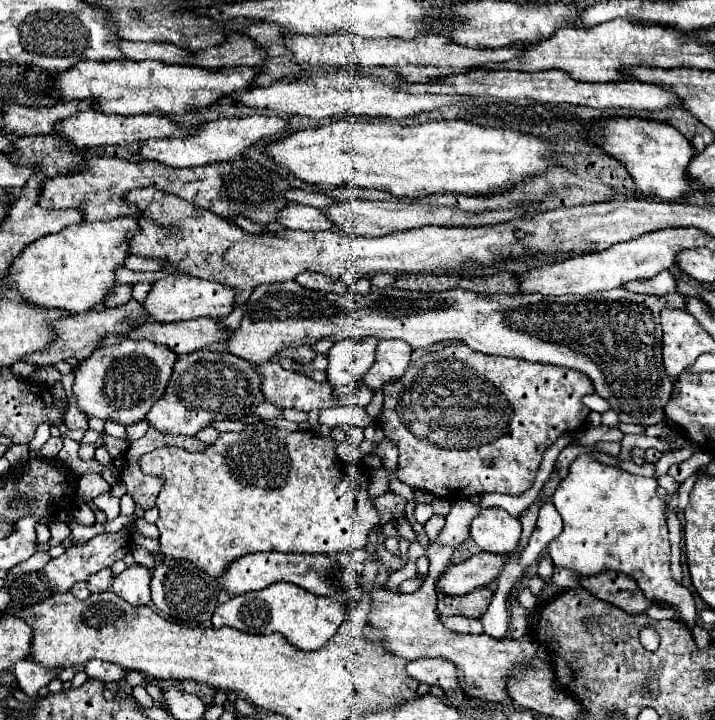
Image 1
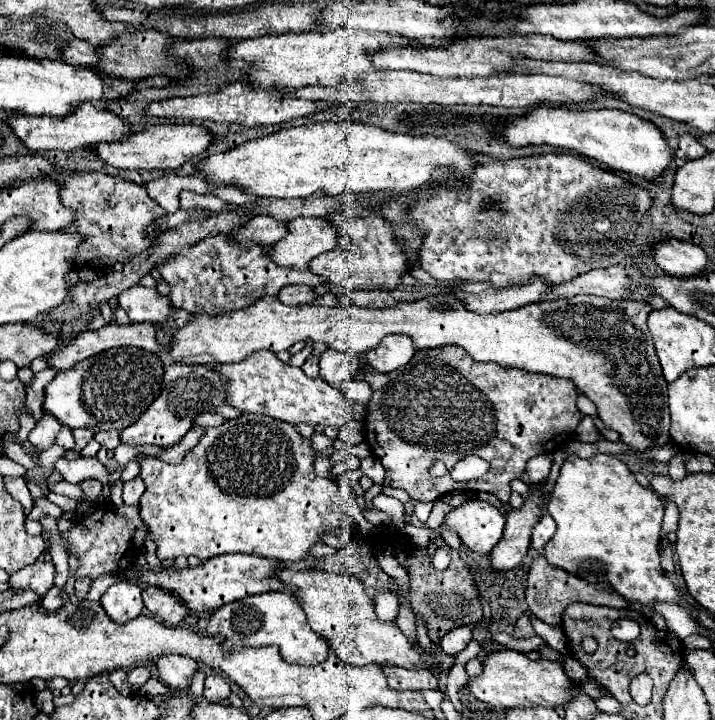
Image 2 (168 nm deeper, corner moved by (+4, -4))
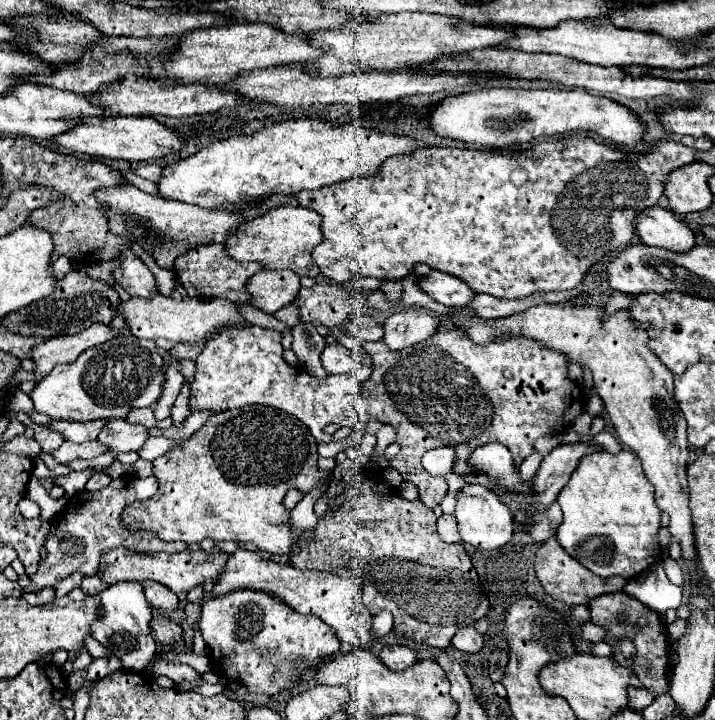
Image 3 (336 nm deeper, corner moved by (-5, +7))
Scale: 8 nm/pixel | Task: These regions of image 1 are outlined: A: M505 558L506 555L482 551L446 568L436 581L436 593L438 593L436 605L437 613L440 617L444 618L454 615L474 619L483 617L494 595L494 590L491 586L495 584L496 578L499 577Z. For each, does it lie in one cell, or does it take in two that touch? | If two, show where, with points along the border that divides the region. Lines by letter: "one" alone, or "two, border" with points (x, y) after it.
A: two, border (490, 586), (482, 585), (463, 595), (438, 595)

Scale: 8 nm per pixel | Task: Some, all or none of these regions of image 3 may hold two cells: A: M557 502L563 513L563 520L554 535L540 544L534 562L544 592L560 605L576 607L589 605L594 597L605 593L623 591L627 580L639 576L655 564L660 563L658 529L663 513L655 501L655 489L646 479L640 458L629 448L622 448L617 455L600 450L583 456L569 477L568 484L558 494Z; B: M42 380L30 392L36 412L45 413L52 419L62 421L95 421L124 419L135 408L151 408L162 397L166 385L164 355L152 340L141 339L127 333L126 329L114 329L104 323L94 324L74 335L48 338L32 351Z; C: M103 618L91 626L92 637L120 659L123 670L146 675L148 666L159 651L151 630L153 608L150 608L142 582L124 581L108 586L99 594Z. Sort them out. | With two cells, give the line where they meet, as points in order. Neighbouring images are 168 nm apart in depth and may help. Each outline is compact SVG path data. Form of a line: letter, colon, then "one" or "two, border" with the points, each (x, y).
A: two, border (554, 535), (557, 542), (573, 558), (594, 573), (604, 577), (620, 575), (627, 579)
B: two, border (126, 332), (84, 350), (71, 362), (56, 364), (42, 376)
C: one

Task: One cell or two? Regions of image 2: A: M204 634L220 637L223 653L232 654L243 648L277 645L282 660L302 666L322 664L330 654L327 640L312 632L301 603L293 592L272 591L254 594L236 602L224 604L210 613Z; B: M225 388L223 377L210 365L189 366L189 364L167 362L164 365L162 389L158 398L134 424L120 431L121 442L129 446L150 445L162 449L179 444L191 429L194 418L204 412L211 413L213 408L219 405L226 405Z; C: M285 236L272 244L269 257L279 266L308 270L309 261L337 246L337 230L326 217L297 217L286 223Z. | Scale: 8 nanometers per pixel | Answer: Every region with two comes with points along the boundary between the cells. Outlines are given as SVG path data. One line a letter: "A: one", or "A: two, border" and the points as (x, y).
A: one
B: one
C: one

